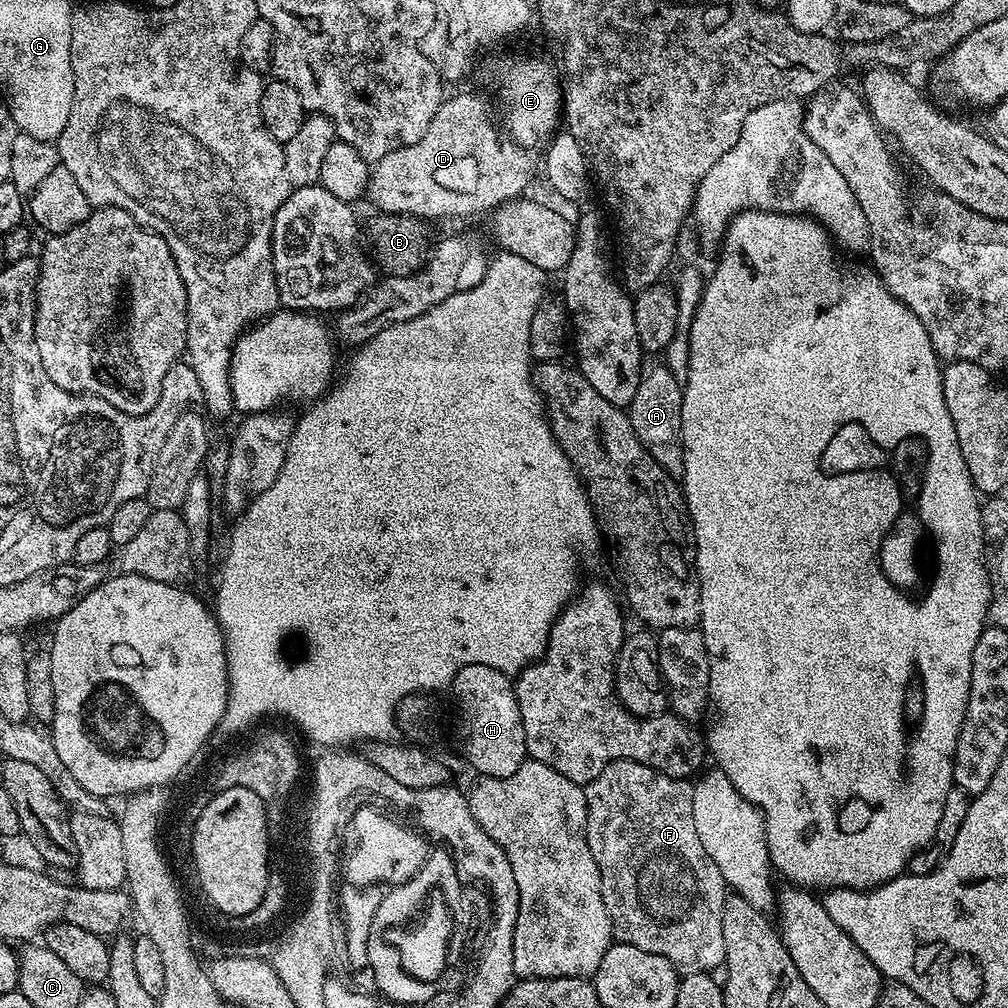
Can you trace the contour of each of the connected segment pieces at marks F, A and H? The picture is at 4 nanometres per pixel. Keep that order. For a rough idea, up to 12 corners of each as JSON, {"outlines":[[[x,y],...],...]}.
{"outlines":[[[618,759],[584,788],[615,939],[724,963],[693,785]],[[643,373],[626,411],[666,471],[684,474],[681,377]],[[490,666],[452,680],[458,738],[476,773],[528,758],[511,677]]]}

